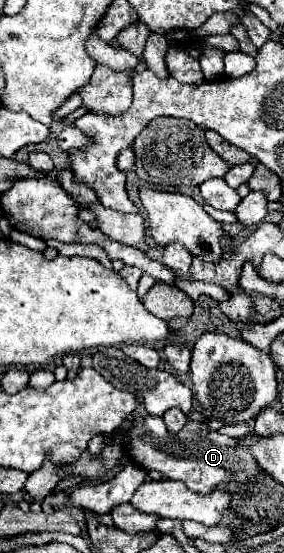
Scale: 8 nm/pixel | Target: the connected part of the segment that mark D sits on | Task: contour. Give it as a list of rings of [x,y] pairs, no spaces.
[[[147,416],[145,426],[133,428],[129,436],[131,442],[125,446],[125,452],[137,464],[141,464],[145,470],[155,470],[163,474],[169,480],[181,480],[187,484],[187,488],[199,494],[209,494],[219,484],[231,490],[231,494],[243,494],[249,490],[249,484],[253,484],[255,478],[263,472],[249,448],[243,448],[241,442],[231,436],[209,430],[209,426],[205,426],[203,422],[189,420],[183,430],[173,436],[167,432],[163,418]]]

